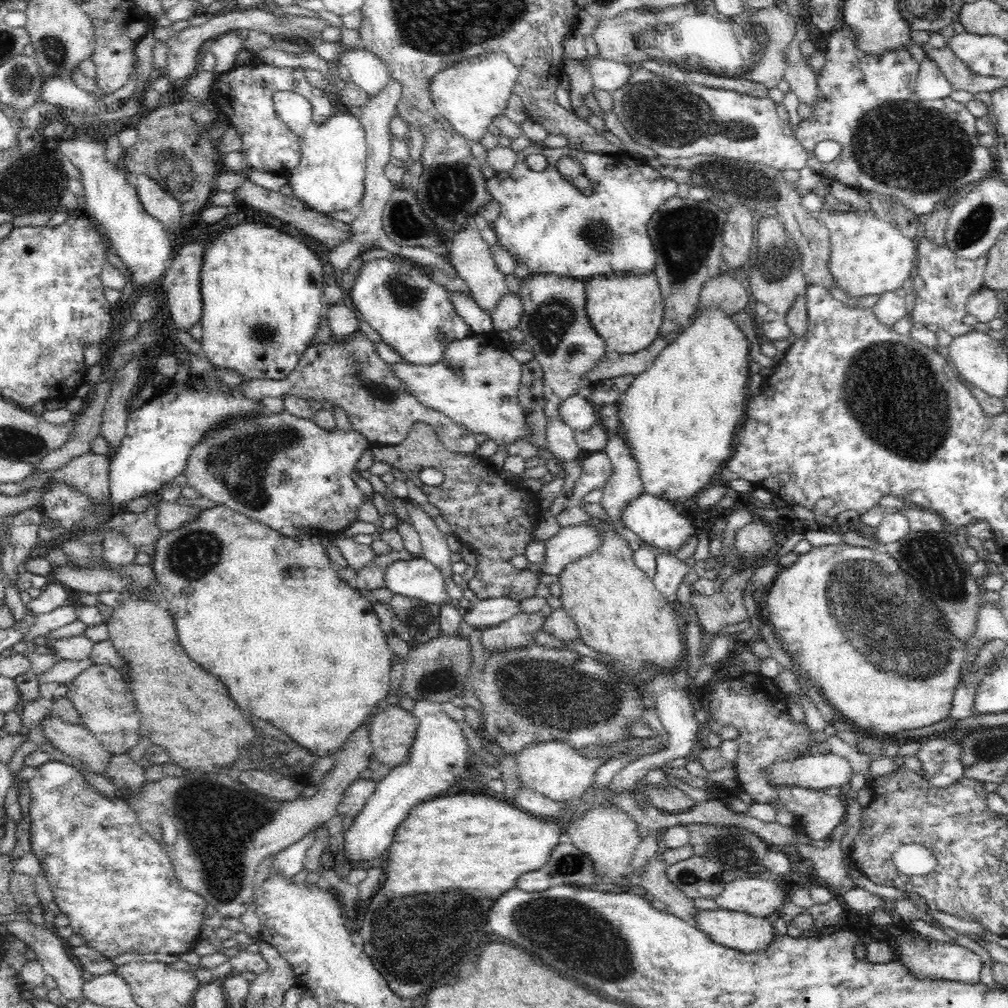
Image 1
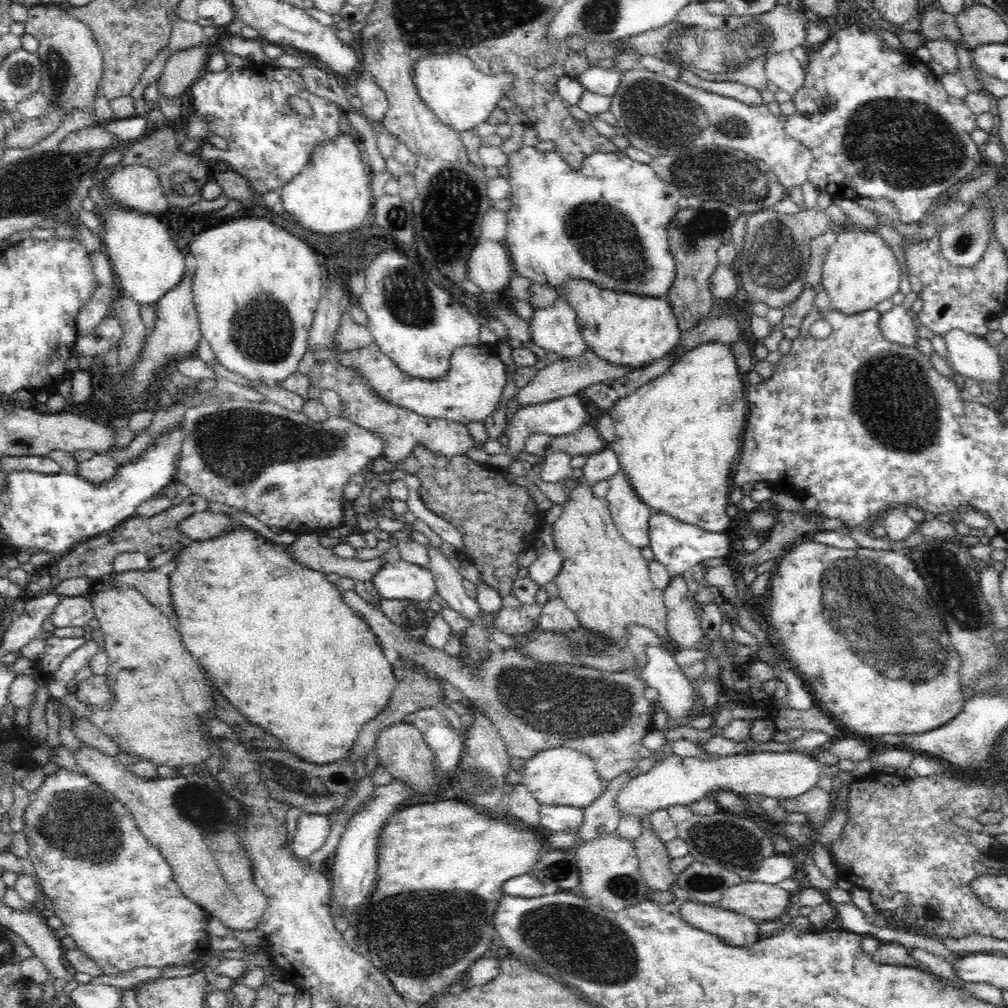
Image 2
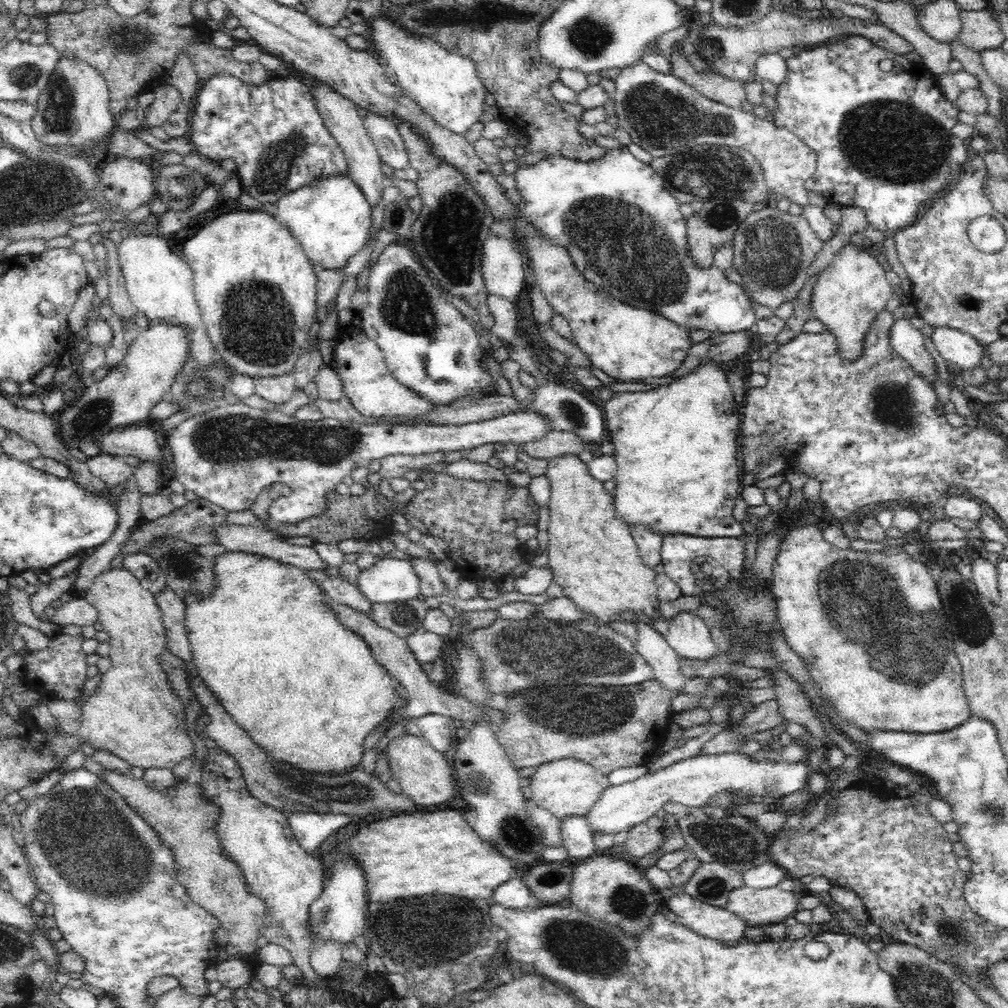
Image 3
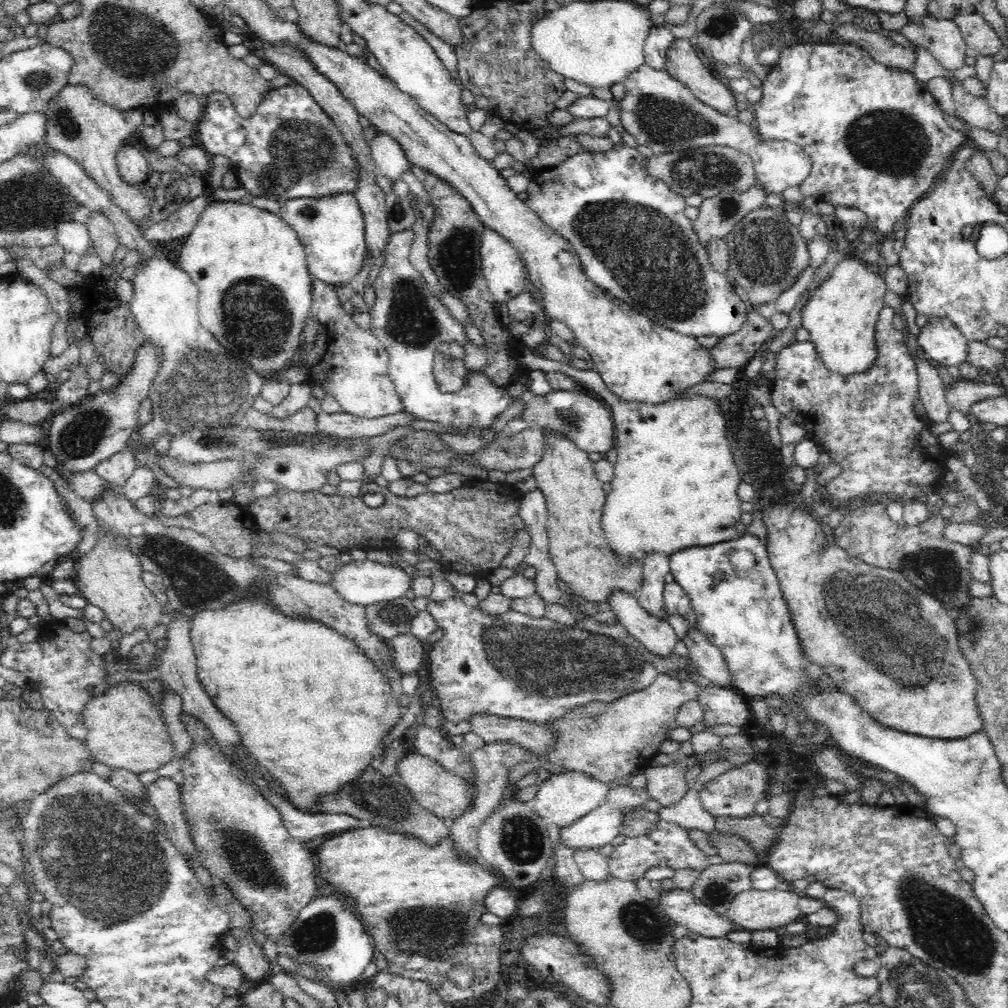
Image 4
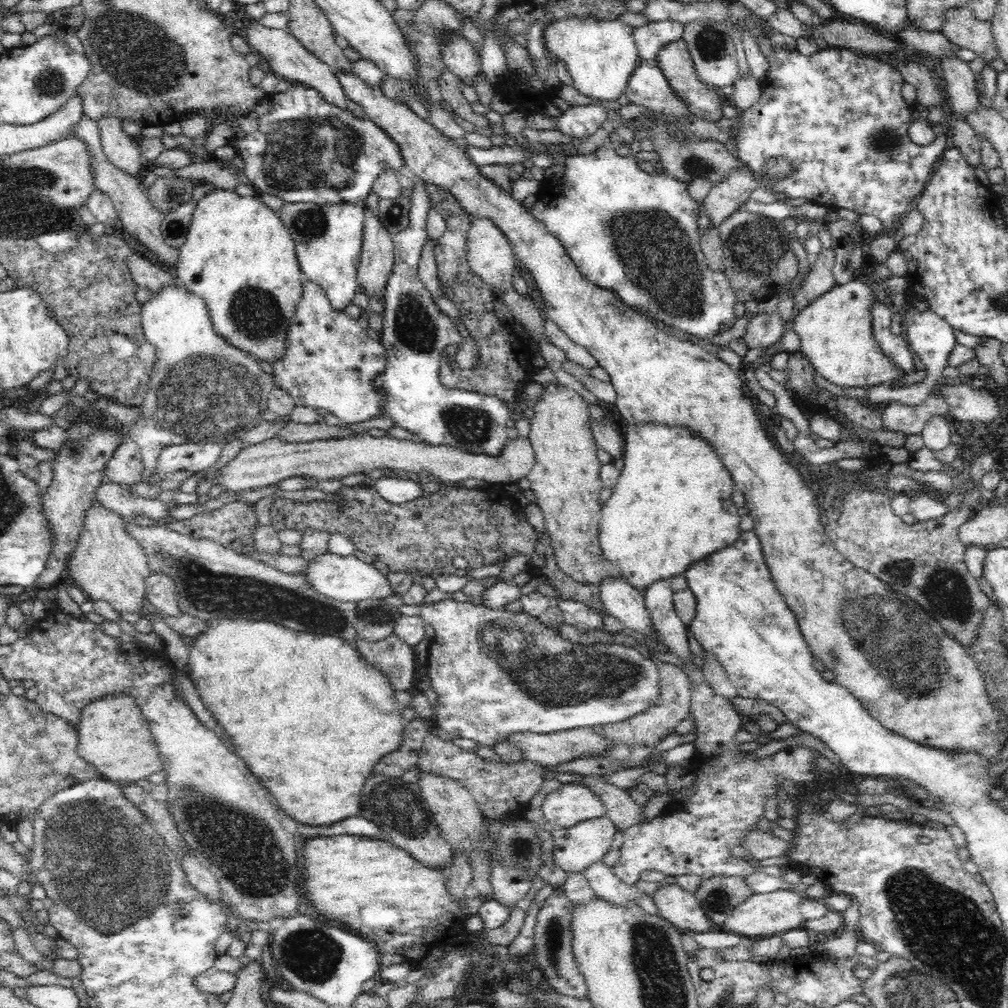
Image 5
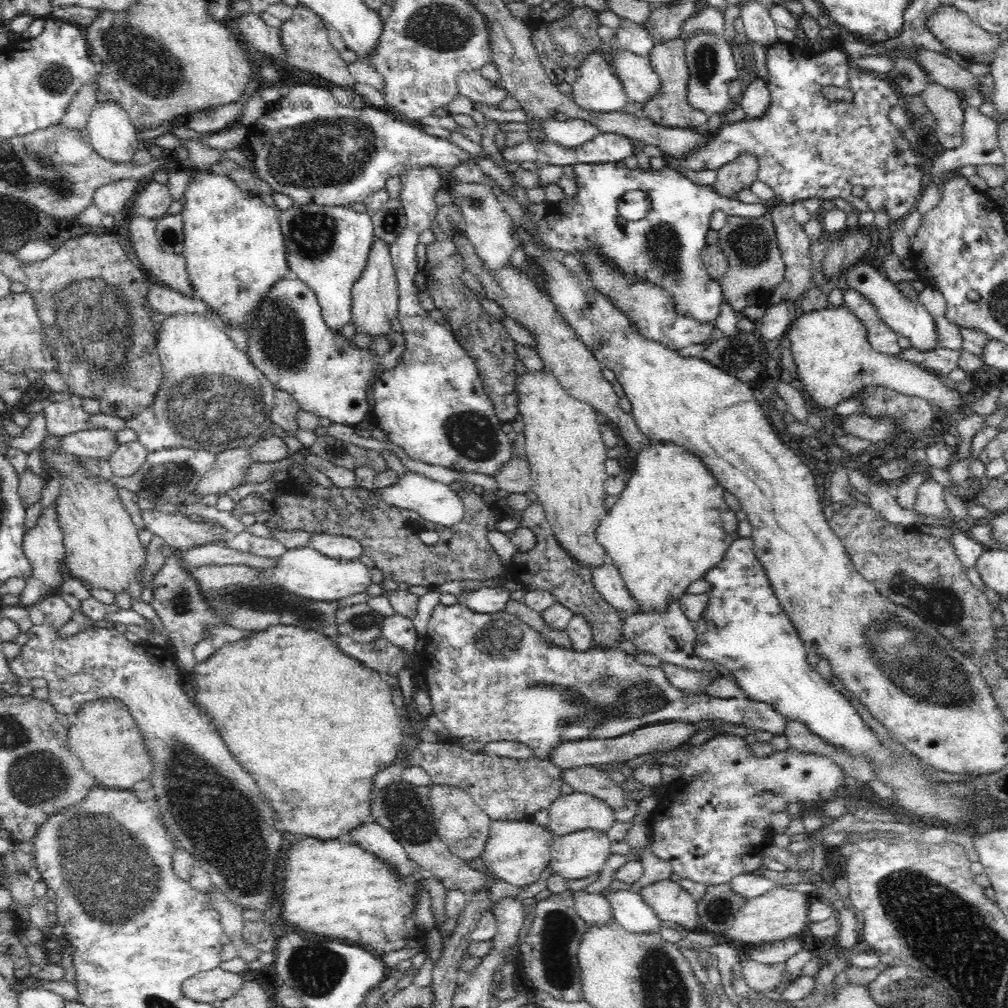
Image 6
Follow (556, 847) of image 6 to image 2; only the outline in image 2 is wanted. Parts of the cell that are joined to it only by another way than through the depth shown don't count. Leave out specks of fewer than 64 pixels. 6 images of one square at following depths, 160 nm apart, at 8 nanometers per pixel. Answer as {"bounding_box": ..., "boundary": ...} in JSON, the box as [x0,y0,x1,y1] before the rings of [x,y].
{"bounding_box":[614,751,840,820],"boundary":[[[798,751],[713,755],[710,760],[682,758],[677,754],[670,754],[648,772],[640,773],[629,780],[614,801],[620,811],[620,818],[632,815],[640,820],[641,816],[649,816],[656,810],[664,810],[670,806],[686,806],[706,796],[712,797],[712,792],[717,790],[731,790],[738,796],[746,793],[779,799],[794,798],[816,787],[822,774],[836,778],[840,772],[838,765],[826,765],[819,762],[816,756]]]}

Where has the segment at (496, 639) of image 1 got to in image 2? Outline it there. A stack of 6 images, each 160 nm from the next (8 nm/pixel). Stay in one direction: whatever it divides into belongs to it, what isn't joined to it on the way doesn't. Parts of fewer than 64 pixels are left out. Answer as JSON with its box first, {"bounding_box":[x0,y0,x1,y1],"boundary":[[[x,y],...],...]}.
{"bounding_box":[495,605,541,634],"boundary":[[[523,605],[516,608],[503,607],[495,618],[495,626],[504,634],[529,634],[538,627],[541,615],[541,605]]]}

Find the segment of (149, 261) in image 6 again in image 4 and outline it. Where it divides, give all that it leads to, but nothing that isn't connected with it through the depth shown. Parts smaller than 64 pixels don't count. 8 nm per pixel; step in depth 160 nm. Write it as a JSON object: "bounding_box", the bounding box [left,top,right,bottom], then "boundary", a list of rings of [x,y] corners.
{"bounding_box":[44,83,152,224],"boundary":[[[68,83],[65,89],[49,102],[45,113],[44,143],[80,163],[96,184],[108,191],[114,203],[126,211],[135,224],[140,224],[150,212],[148,208],[152,202],[138,188],[138,184],[123,181],[117,171],[116,154],[118,148],[126,143],[126,138],[143,126],[142,110],[140,108],[124,112],[116,110],[110,105],[96,101],[95,96],[86,86],[71,86]]]}

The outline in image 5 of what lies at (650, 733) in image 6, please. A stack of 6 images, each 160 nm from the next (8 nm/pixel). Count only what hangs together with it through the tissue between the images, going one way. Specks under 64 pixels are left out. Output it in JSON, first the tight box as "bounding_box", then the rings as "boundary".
{"bounding_box":[504,728,613,766],"boundary":[[[596,728],[554,731],[550,734],[514,733],[506,737],[504,741],[517,746],[523,753],[523,760],[537,762],[540,766],[556,766],[576,760],[576,758],[601,756],[613,747],[609,744],[609,740],[596,731]]]}

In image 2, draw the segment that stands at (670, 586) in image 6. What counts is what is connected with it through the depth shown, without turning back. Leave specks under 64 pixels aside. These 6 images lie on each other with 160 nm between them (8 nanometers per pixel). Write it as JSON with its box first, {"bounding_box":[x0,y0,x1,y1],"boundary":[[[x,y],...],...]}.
{"bounding_box":[607,341,748,533],"boundary":[[[708,341],[688,349],[677,361],[673,362],[672,366],[669,366],[665,373],[658,375],[657,379],[639,386],[638,390],[626,395],[626,398],[618,400],[612,408],[609,408],[608,413],[614,419],[616,426],[616,440],[608,444],[607,447],[618,456],[620,467],[629,475],[634,491],[652,512],[670,514],[670,516],[678,518],[679,521],[696,525],[711,533],[730,530],[732,518],[728,511],[731,507],[729,494],[733,489],[732,475],[740,456],[744,427],[747,426],[748,402],[745,397],[746,387],[747,380],[744,375],[740,375],[740,372],[738,372],[736,356],[730,349],[730,345],[720,341]]]}

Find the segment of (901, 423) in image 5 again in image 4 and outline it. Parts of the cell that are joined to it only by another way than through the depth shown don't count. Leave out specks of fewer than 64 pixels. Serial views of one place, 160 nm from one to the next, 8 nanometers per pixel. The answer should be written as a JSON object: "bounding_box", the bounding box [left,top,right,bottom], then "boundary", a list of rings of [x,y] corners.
{"bounding_box":[944,379,1006,415],"boundary":[[[959,379],[949,387],[944,386],[944,389],[946,389],[948,406],[959,410],[964,415],[967,415],[970,406],[978,400],[998,396],[1006,397],[1006,385],[1002,385],[996,380],[992,383],[982,383]]]}

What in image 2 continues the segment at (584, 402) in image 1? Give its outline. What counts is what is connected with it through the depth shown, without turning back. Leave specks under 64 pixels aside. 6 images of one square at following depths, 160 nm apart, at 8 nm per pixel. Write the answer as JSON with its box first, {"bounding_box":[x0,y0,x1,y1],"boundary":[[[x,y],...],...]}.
{"bounding_box":[503,394,588,457],"boundary":[[[579,394],[563,396],[545,403],[538,403],[518,409],[511,420],[507,420],[503,435],[509,439],[506,453],[516,457],[523,452],[524,445],[530,434],[548,434],[549,436],[560,437],[579,430],[588,422],[588,412],[584,405],[584,397]]]}

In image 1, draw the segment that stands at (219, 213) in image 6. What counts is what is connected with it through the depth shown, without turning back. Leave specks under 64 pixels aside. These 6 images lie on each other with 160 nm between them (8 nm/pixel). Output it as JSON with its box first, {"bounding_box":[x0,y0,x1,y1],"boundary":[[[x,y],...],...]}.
{"bounding_box":[199,222,326,380],"boundary":[[[243,222],[220,232],[218,236],[214,236],[204,252],[204,264],[202,264],[202,272],[200,272],[200,286],[202,287],[202,316],[199,322],[202,323],[203,341],[201,342],[201,350],[208,360],[217,367],[238,371],[248,379],[272,379],[278,380],[286,378],[299,363],[304,351],[314,343],[318,326],[320,326],[320,318],[324,316],[322,312],[321,298],[326,282],[324,281],[324,266],[318,256],[305,244],[304,241],[296,240],[284,232],[276,230],[265,223]]]}

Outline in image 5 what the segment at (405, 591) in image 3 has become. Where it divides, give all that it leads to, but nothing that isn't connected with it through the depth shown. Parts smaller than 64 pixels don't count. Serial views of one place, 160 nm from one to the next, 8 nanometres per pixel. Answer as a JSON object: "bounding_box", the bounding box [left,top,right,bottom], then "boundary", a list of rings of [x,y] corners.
{"bounding_box":[300,552,396,603],"boundary":[[[330,552],[315,555],[315,558],[307,563],[300,574],[306,578],[310,588],[314,588],[320,594],[337,601],[358,603],[362,600],[380,599],[390,594],[396,594],[390,587],[387,576],[376,570],[373,564],[361,562],[355,555],[338,556]]]}

